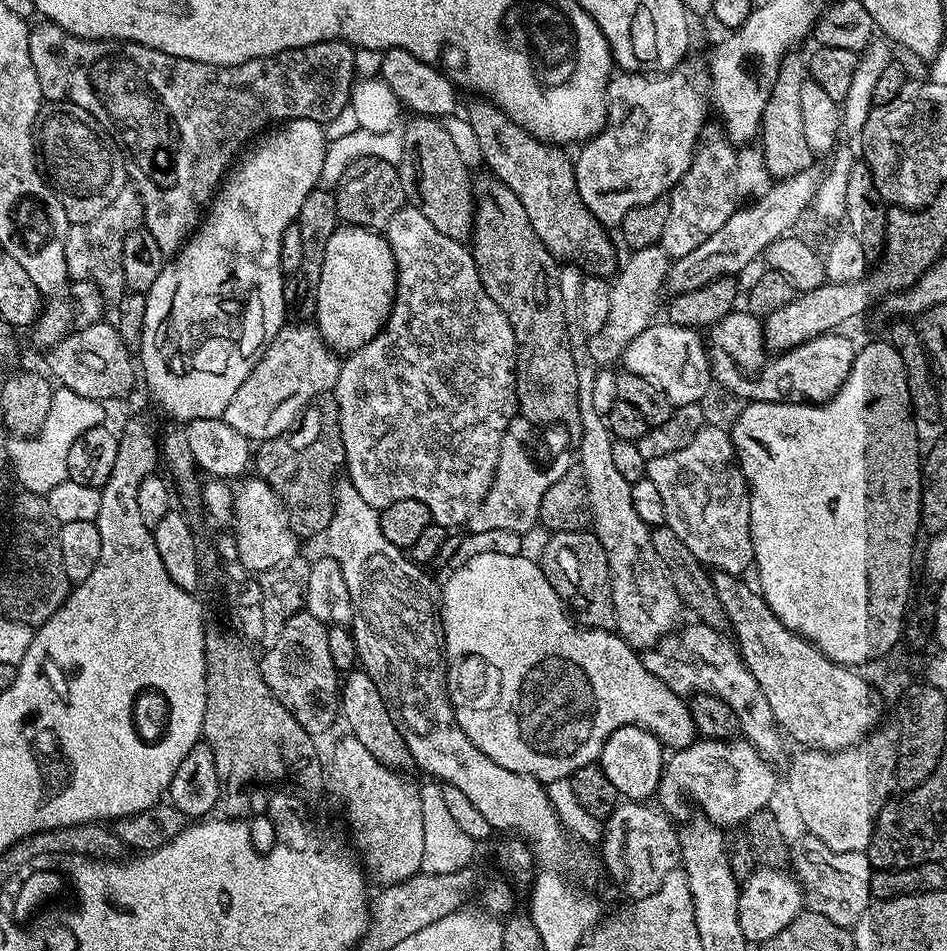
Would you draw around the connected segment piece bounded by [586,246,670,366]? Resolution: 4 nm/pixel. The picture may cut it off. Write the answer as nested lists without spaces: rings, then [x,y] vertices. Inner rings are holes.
[[[638,248],[631,253],[628,261],[619,265],[614,279],[611,281],[610,308],[606,314],[605,325],[596,334],[587,339],[588,357],[597,365],[612,366],[621,357],[624,347],[632,341],[642,330],[646,330],[653,323],[652,299],[656,296],[656,287],[663,285],[668,278],[670,257],[663,248]]]

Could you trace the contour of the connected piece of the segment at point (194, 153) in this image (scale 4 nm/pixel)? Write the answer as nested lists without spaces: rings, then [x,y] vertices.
[[[41,19],[39,23],[33,23],[29,27],[28,33],[30,34],[30,62],[34,62],[34,74],[38,74],[38,86],[42,90],[44,100],[48,102],[69,100],[74,106],[82,106],[82,110],[90,113],[97,125],[115,141],[123,155],[124,168],[129,174],[131,183],[139,194],[140,200],[144,203],[143,227],[147,228],[148,233],[154,237],[154,242],[158,242],[158,250],[162,250],[165,258],[175,256],[184,247],[189,236],[196,231],[206,205],[213,199],[218,185],[225,179],[234,157],[241,151],[239,148],[244,143],[247,145],[257,133],[275,125],[277,122],[313,120],[319,124],[328,124],[332,118],[337,117],[343,107],[350,104],[352,86],[358,76],[355,51],[352,45],[347,44],[345,40],[314,42],[310,46],[298,46],[290,50],[282,50],[278,54],[254,58],[250,62],[222,66],[221,64],[194,62],[190,58],[174,58],[170,54],[162,54],[162,50],[154,50],[150,46],[135,44],[132,40],[87,40],[81,36],[72,36],[52,20]]]

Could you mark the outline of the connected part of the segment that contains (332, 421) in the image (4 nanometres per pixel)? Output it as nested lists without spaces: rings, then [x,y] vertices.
[[[331,391],[318,394],[304,409],[291,430],[269,440],[259,441],[254,452],[254,472],[276,491],[288,512],[288,521],[297,538],[327,533],[336,509],[332,498],[333,480],[344,464],[344,443],[340,429],[340,411]]]

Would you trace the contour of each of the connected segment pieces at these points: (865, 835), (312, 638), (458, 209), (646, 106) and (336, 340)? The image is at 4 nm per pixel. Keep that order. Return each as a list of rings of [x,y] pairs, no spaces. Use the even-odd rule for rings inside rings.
[[[877,727],[859,744],[840,752],[821,752],[818,748],[805,747],[793,758],[788,768],[788,792],[792,795],[792,804],[801,822],[808,827],[805,828],[807,835],[826,842],[830,850],[867,853],[878,814],[893,795],[899,734],[895,727],[884,727]]]
[[[303,610],[286,622],[277,640],[267,645],[268,653],[259,657],[262,678],[266,678],[266,686],[270,686],[274,698],[278,698],[278,702],[298,718],[302,730],[314,738],[330,731],[342,712],[342,676],[330,659],[328,630],[329,625]]]
[[[413,115],[411,119],[402,128],[404,143],[398,165],[405,201],[422,210],[422,214],[430,218],[434,230],[446,234],[451,240],[467,241],[472,235],[474,211],[473,177],[468,176],[469,165],[437,117]]]
[[[620,70],[609,79],[607,123],[601,128],[598,135],[592,137],[581,147],[583,149],[580,154],[576,154],[574,158],[576,192],[579,194],[580,200],[588,208],[588,212],[595,217],[599,224],[618,226],[622,222],[626,210],[634,210],[634,206],[645,204],[646,202],[654,202],[655,200],[661,199],[665,194],[671,193],[672,187],[680,181],[682,174],[690,166],[692,157],[696,154],[698,141],[701,139],[700,131],[704,128],[704,115],[707,114],[708,108],[704,105],[704,100],[700,97],[699,90],[692,85],[691,78],[686,73],[680,71],[673,70],[659,74],[645,74],[642,72],[626,72]]]
[[[341,223],[324,242],[322,278],[314,323],[328,347],[337,354],[351,354],[384,327],[396,296],[396,263],[387,235],[357,224]]]

